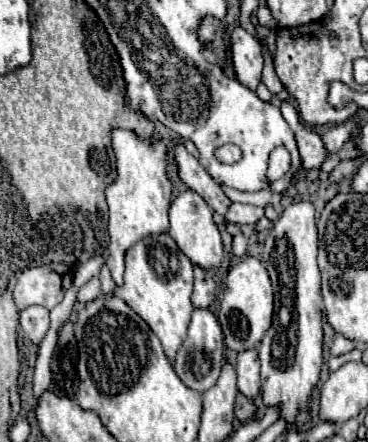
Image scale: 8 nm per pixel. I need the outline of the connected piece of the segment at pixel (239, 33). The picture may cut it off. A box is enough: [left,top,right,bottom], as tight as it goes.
[230,25,262,89]

